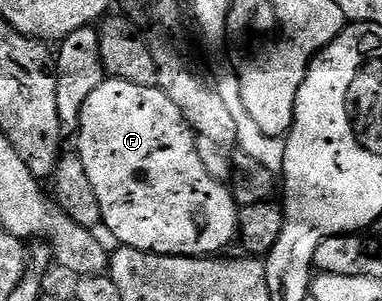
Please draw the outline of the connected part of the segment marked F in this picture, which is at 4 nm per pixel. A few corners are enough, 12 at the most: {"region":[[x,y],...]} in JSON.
{"region":[[111,77],[78,153],[121,247],[216,257],[240,207],[182,109]]}

